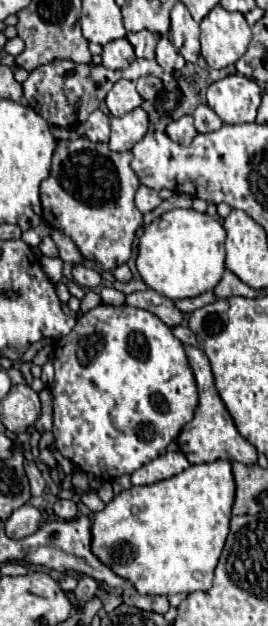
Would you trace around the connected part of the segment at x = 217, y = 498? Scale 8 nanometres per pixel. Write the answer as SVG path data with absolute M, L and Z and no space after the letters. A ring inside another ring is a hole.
M217 460L211 464L189 466L181 474L161 480L153 486L131 486L113 496L101 512L93 514L91 522L91 550L107 564L117 576L131 582L139 594L179 594L209 590L213 582L213 570L221 556L225 538L229 534L231 506L235 502L235 480L231 474L231 462Z

